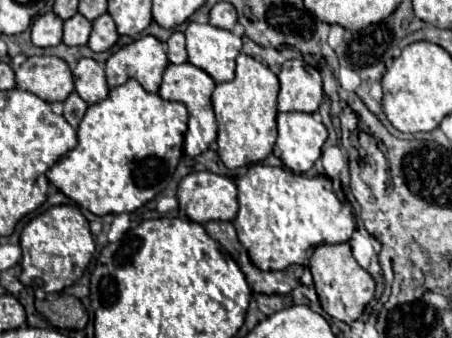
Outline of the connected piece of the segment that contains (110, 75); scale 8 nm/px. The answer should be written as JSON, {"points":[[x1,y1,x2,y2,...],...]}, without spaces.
{"points":[[145,35,121,47,107,59,105,65,107,85,117,87,133,77,143,85,145,91,157,93,167,65,169,61,163,43,153,35]]}

